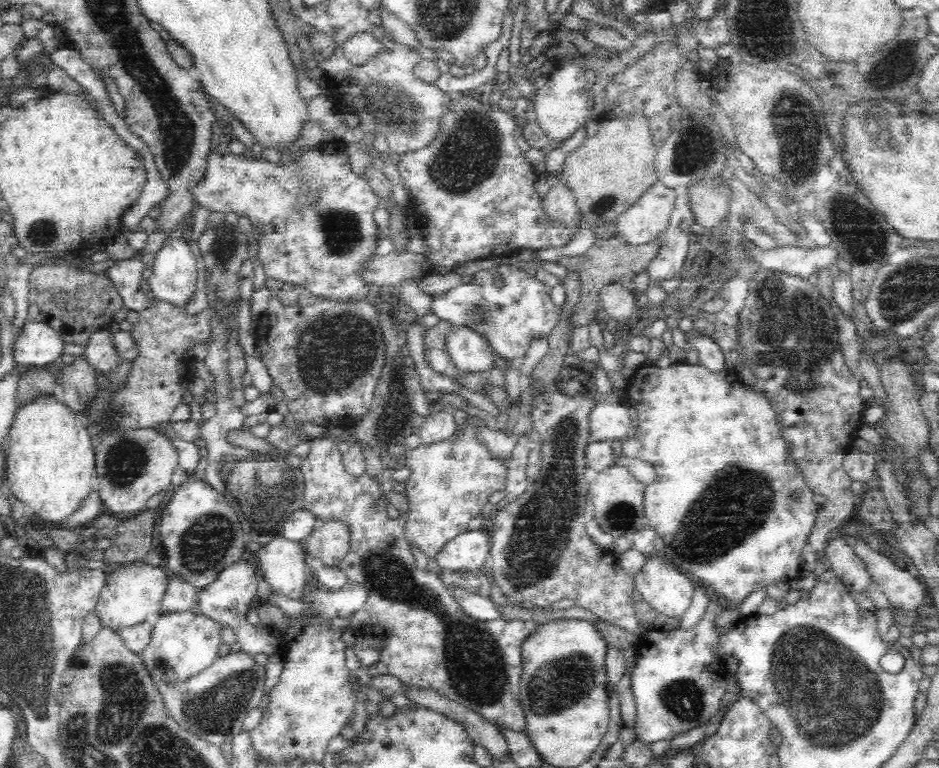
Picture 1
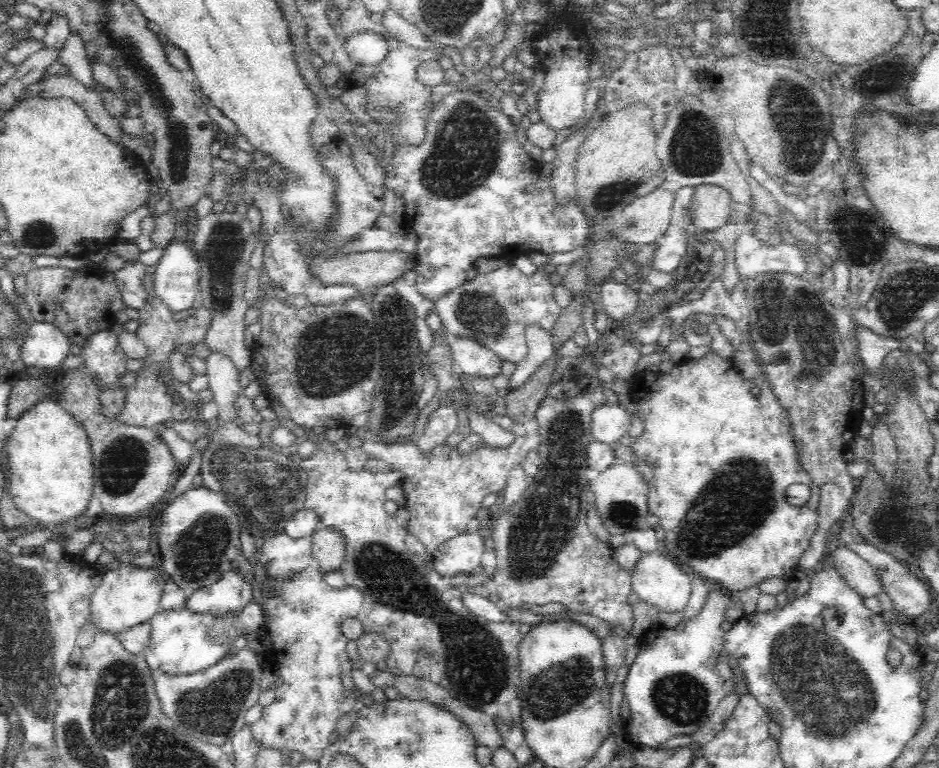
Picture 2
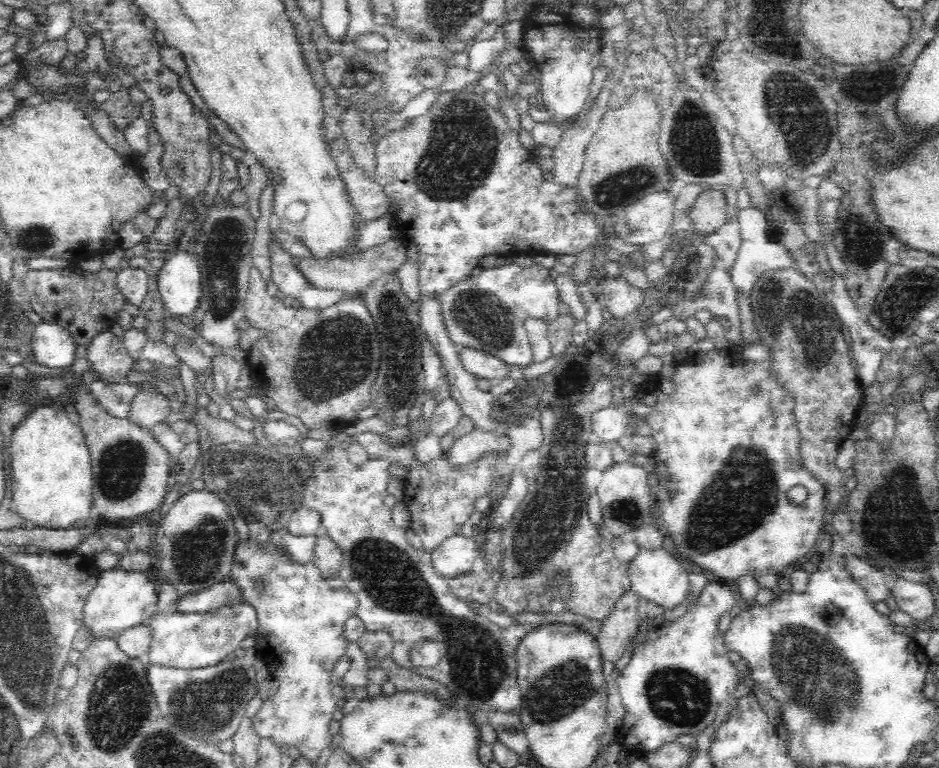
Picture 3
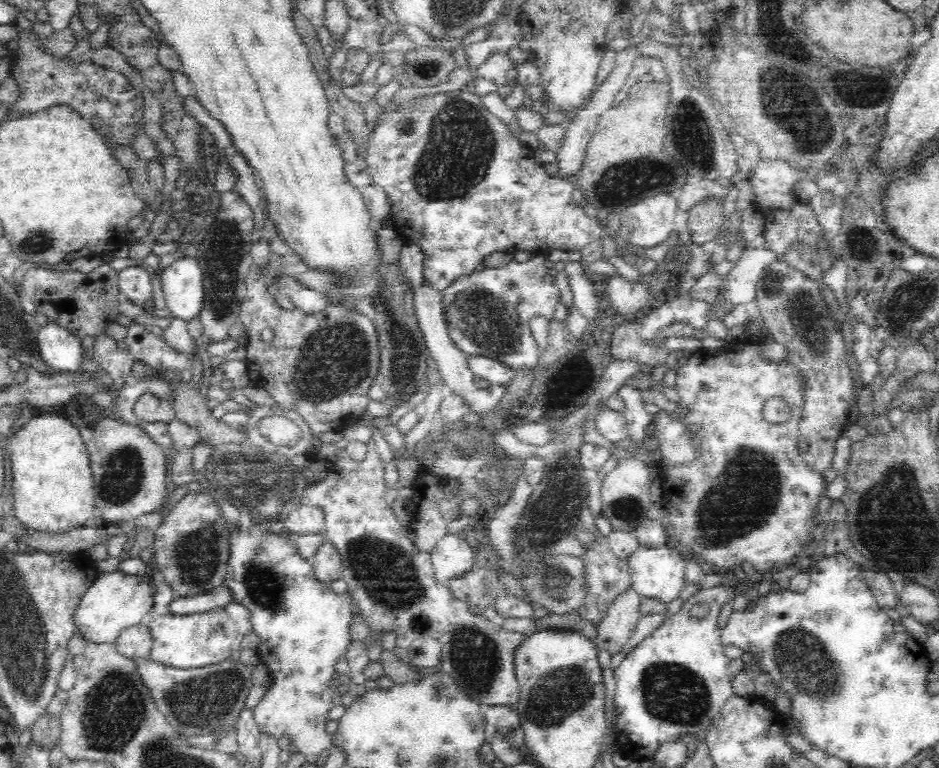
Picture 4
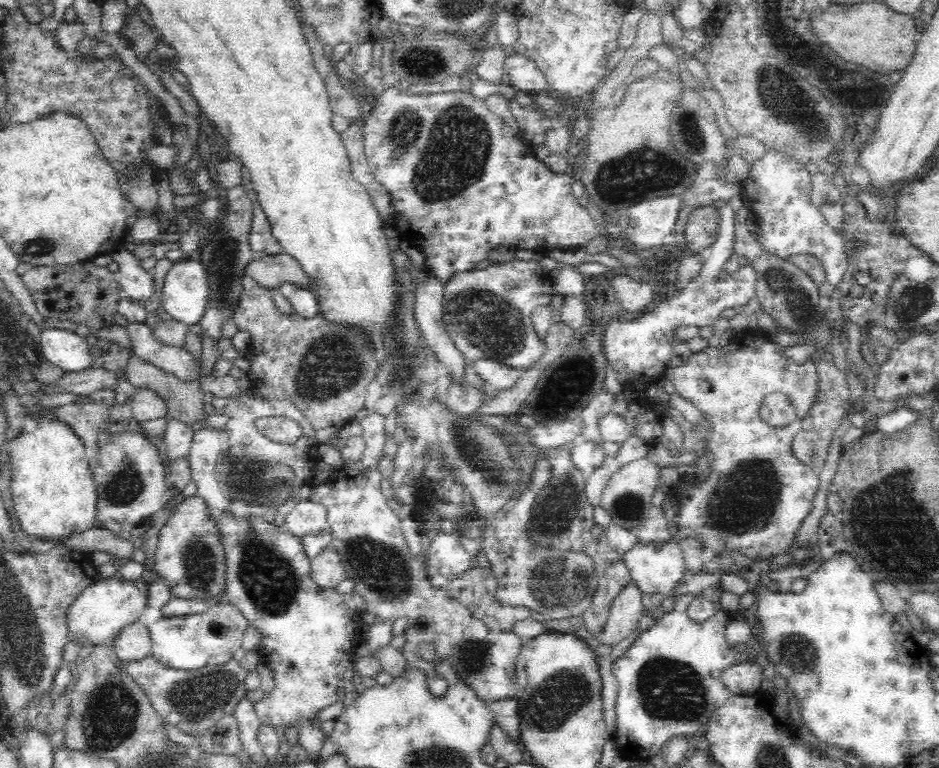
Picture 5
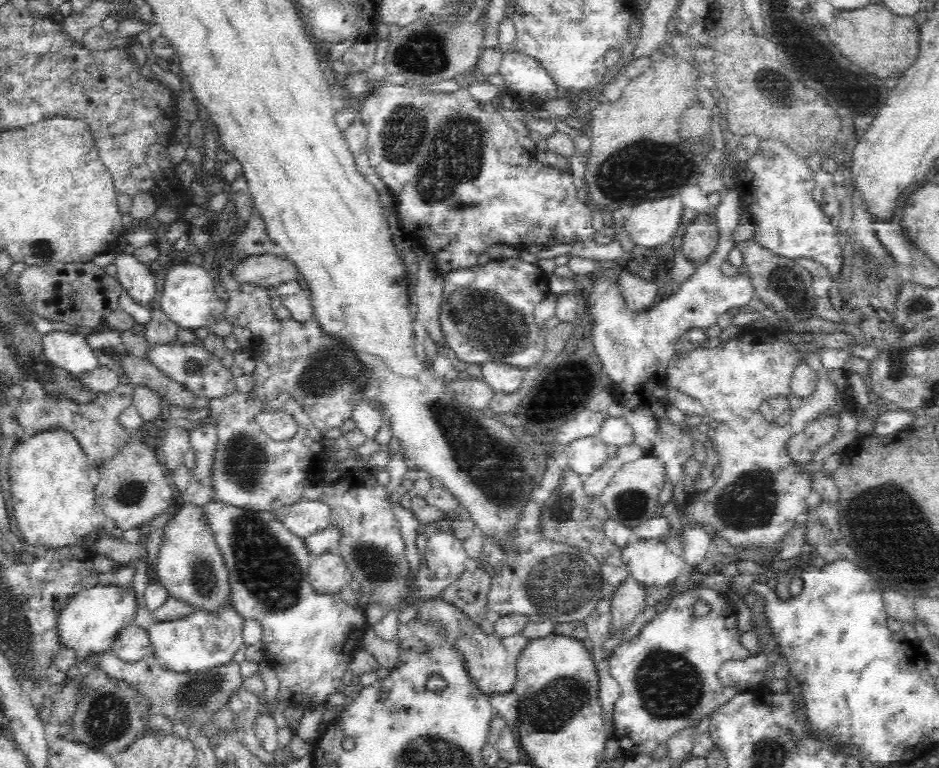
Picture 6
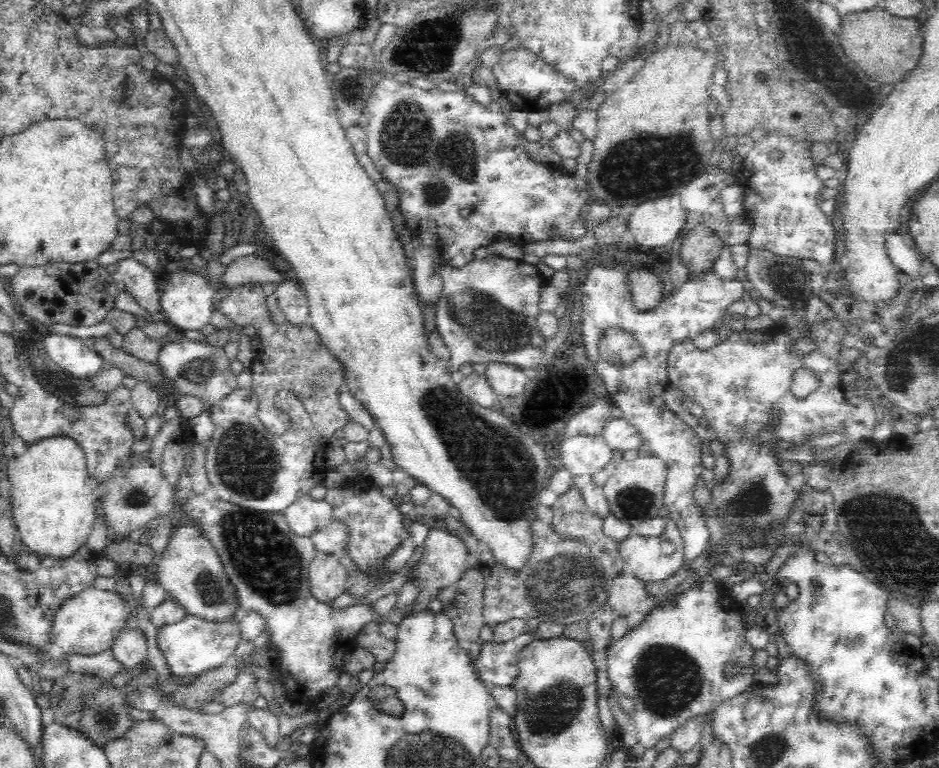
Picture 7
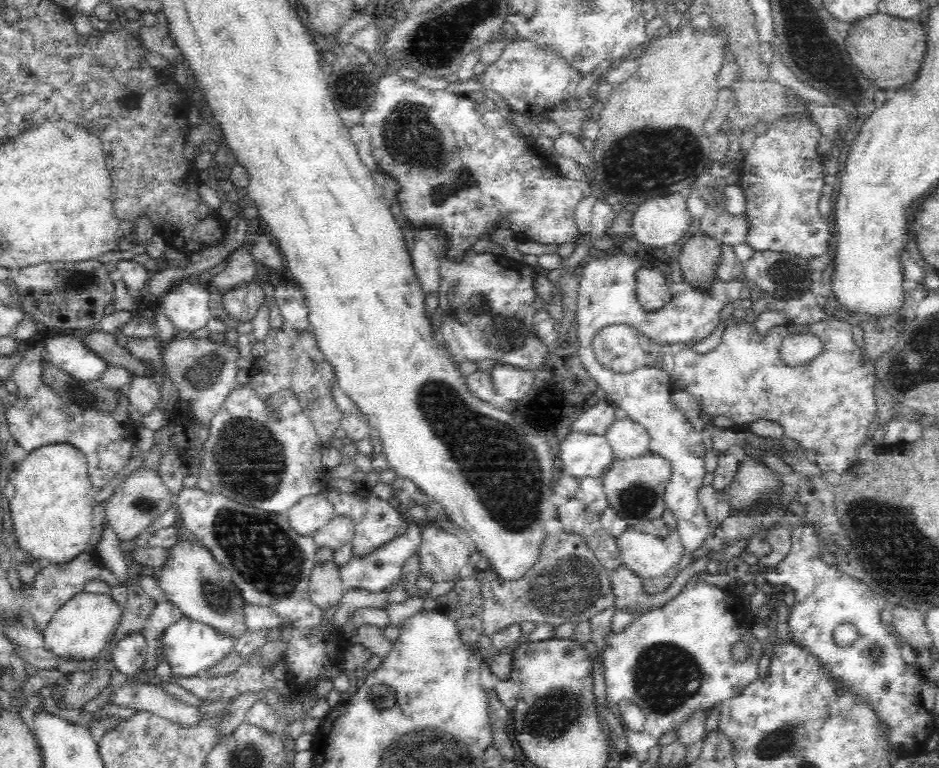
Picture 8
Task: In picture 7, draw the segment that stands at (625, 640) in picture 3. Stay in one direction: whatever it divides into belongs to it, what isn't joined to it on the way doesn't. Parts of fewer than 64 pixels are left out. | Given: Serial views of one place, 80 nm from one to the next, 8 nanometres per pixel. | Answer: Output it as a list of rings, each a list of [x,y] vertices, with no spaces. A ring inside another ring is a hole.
[[[627,570],[609,582],[609,602],[615,616],[622,615],[629,629],[635,628],[641,620],[658,607],[664,598],[651,596],[645,590],[642,580]]]

